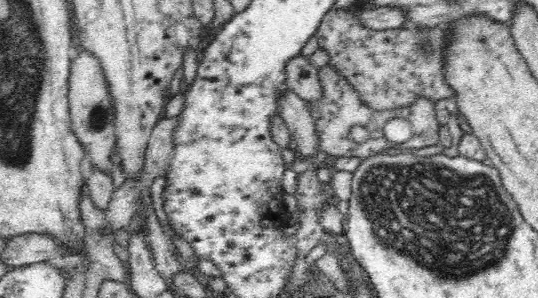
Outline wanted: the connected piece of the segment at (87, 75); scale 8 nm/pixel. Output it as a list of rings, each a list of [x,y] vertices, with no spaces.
[[[85,48],[77,52],[77,56],[70,60],[67,75],[68,108],[72,128],[82,142],[83,149],[91,158],[91,163],[103,171],[111,173],[114,164],[107,159],[116,143],[115,105],[109,91],[109,83],[105,79],[105,72],[99,59]]]

